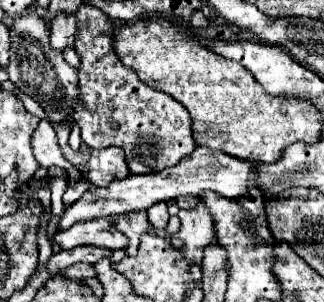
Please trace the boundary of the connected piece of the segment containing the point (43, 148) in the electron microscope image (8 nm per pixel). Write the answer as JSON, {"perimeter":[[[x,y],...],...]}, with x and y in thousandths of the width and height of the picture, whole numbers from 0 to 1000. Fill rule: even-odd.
{"perimeter":[[[130,394],[111,421],[111,434],[99,440],[99,500],[105,500],[105,520],[123,540],[123,553],[142,553],[142,560],[148,553],[198,553],[216,599],[247,593],[247,566],[235,566],[235,553],[222,540],[210,540],[198,526],[198,513],[185,507],[173,434],[148,407],[148,394]]]}

